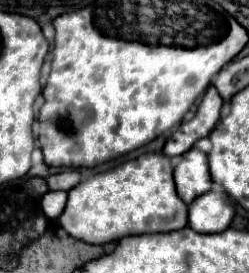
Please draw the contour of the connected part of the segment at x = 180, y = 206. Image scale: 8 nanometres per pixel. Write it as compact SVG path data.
M144 153L110 171L96 173L68 191L68 203L58 223L74 237L90 245L104 245L128 235L176 231L188 225L188 207L176 195L172 161L162 153Z

